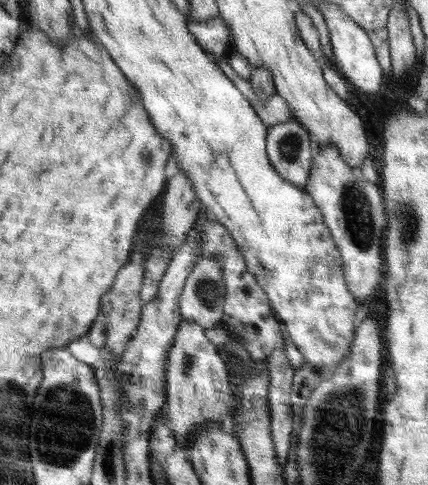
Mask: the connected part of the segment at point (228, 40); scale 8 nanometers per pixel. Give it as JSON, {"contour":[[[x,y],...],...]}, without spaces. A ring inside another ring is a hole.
{"contour":[[[217,17],[208,21],[187,21],[188,30],[194,36],[196,44],[216,58],[225,57],[226,47],[232,44],[232,34],[224,22],[224,18]]]}

